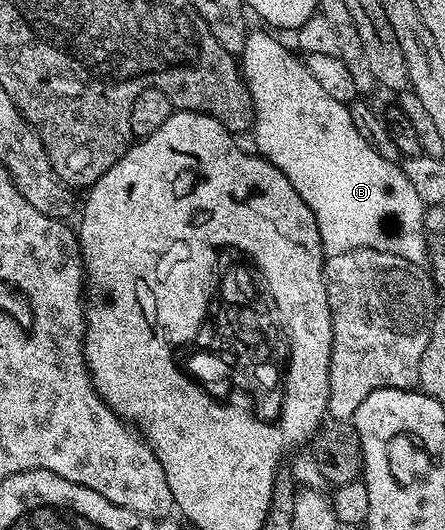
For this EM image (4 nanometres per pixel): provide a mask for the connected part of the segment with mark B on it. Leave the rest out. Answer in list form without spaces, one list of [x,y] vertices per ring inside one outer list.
[[[261,29],[262,31],[251,30],[245,41],[245,48],[240,56],[240,65],[243,72],[243,79],[246,80],[250,96],[254,102],[254,126],[252,128],[252,136],[254,135],[254,143],[257,154],[266,159],[272,165],[276,165],[276,169],[280,169],[280,173],[284,173],[284,177],[288,177],[288,181],[292,181],[292,189],[296,189],[296,193],[300,193],[300,197],[304,201],[304,205],[310,210],[313,216],[313,226],[317,232],[317,242],[320,244],[321,250],[327,256],[339,255],[340,253],[348,253],[352,249],[376,249],[377,251],[387,251],[388,253],[396,253],[396,257],[404,257],[404,261],[412,261],[413,263],[422,265],[426,263],[426,242],[424,241],[424,213],[426,207],[420,201],[416,189],[412,189],[412,181],[408,181],[408,177],[402,171],[401,166],[397,162],[390,162],[372,149],[360,137],[356,131],[356,127],[352,123],[350,116],[350,108],[345,103],[336,101],[333,97],[328,97],[328,93],[324,93],[323,87],[317,82],[316,77],[312,76],[309,66],[297,55],[292,55],[289,49],[276,38],[272,37],[271,32]]]

